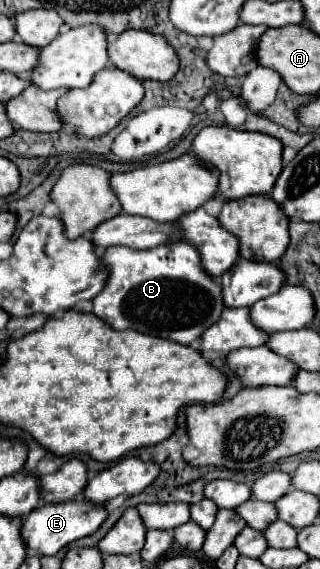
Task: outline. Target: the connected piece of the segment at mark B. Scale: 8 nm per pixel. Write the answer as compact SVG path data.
M184 241L146 251L108 247L104 265L110 277L102 293L94 297L92 313L116 329L134 329L182 345L194 345L204 329L212 327L224 311L220 283L204 271L198 249Z

